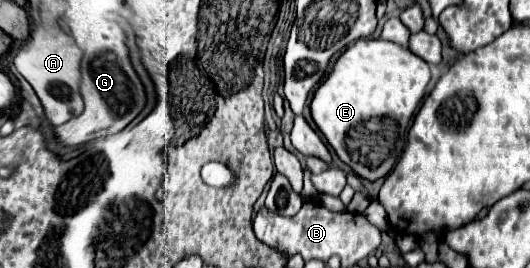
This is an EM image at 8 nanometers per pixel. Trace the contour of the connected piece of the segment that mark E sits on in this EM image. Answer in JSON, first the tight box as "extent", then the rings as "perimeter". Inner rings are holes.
{"extent":[311,40,431,180],"perimeter":[[[357,40],[335,62],[311,98],[311,118],[341,162],[365,180],[385,178],[397,164],[411,116],[415,116],[431,80],[429,66],[387,40]]]}

